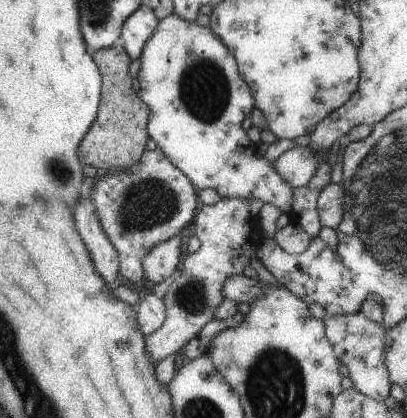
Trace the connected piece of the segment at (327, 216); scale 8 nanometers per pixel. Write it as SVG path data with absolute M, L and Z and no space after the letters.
M327 183L323 190L319 191L316 198L317 214L321 226L327 226L332 230L343 218L344 191L339 184Z

